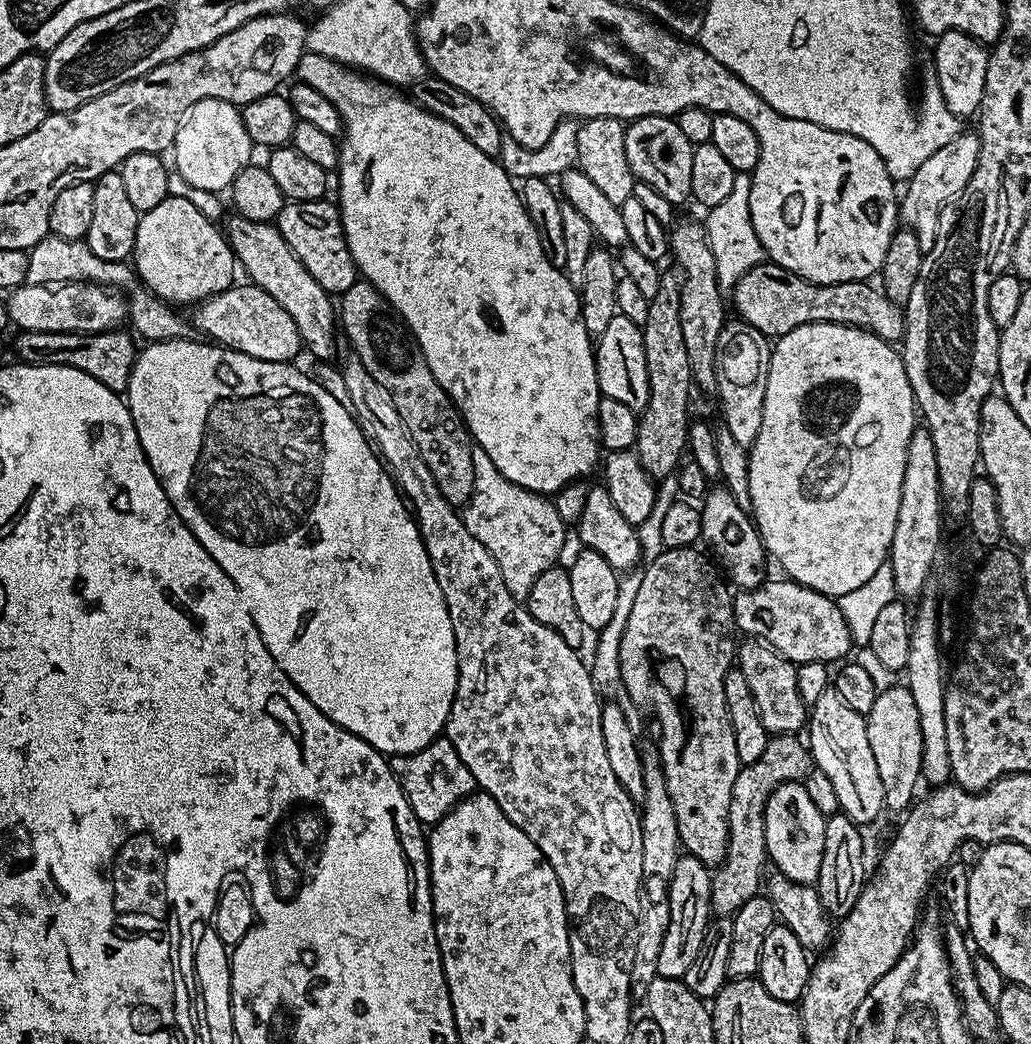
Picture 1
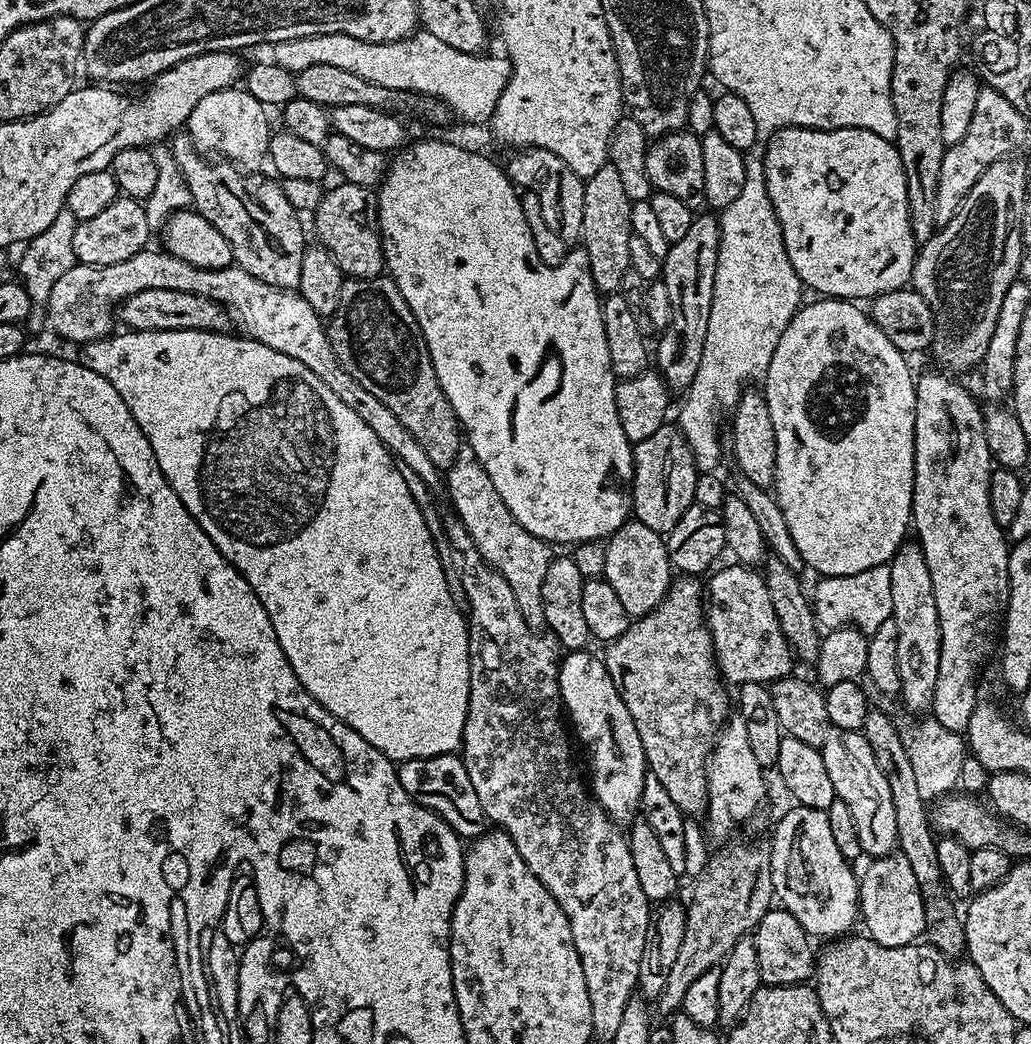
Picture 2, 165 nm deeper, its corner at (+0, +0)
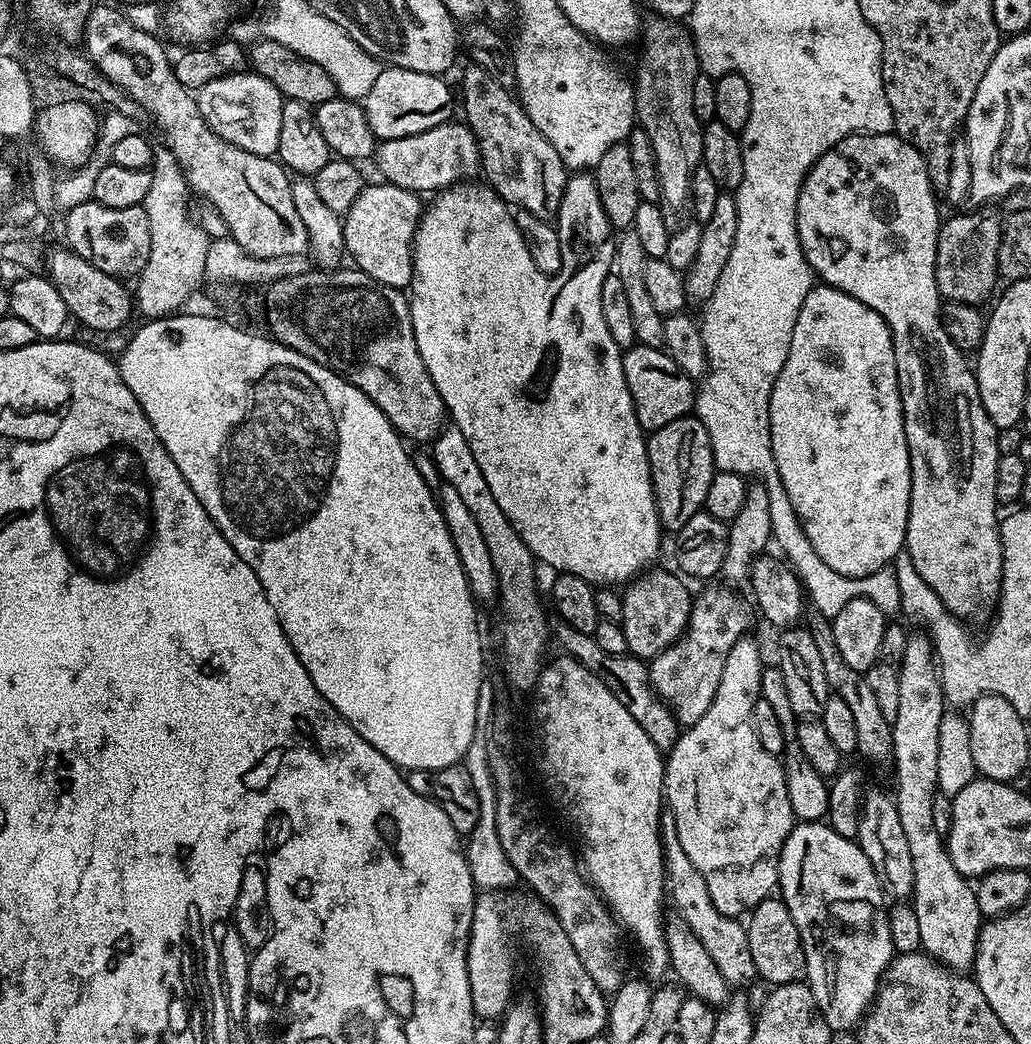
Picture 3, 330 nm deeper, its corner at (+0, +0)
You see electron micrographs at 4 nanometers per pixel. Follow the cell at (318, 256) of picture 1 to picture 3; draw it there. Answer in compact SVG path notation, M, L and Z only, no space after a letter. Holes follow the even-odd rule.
M387 182L369 183L354 206L343 213L344 247L357 260L359 271L385 286L404 290L411 285L414 241L422 217L421 197L415 192Z

